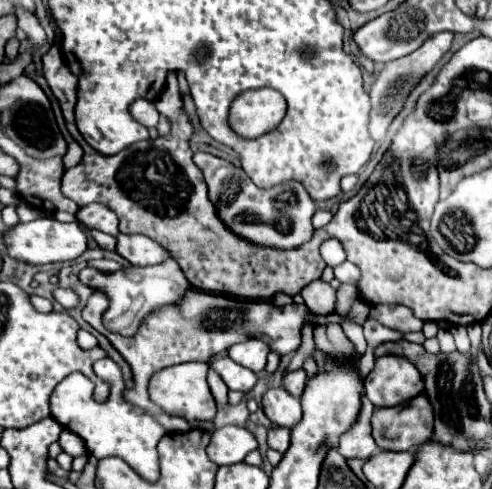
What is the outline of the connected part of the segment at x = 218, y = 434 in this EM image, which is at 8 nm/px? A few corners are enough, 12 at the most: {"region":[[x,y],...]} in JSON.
{"region":[[238,426],[212,432],[206,448],[218,466],[256,450],[256,438]]}

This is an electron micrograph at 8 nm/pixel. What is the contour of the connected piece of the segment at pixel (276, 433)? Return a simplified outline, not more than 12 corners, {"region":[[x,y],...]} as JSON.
{"region":[[268,430],[268,446],[284,454],[290,446],[290,430]]}

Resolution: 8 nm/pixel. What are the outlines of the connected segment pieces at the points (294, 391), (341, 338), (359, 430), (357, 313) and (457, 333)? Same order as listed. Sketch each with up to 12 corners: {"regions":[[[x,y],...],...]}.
{"regions":[[[304,370],[288,372],[282,386],[292,396],[300,398],[306,386]],[[316,324],[314,344],[334,356],[352,356],[354,346],[340,324]],[[362,396],[360,420],[340,436],[344,458],[370,458],[376,442],[370,436],[372,404]],[[356,300],[350,316],[364,324],[370,312],[368,304]],[[452,326],[456,350],[468,352],[470,338],[466,326]]]}

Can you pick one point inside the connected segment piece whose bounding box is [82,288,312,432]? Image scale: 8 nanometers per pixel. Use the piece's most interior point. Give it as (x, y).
(200, 325)

